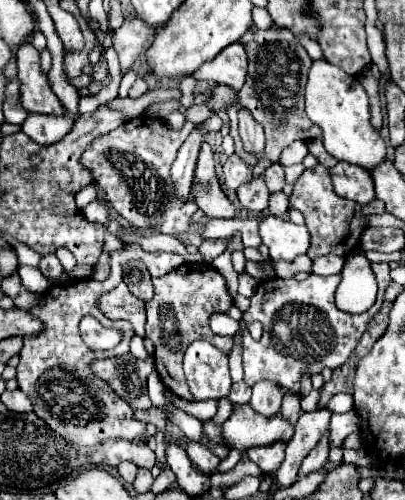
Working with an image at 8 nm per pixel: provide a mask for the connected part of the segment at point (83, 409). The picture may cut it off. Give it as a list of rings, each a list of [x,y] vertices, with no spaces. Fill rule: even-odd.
[[[112,251],[110,253],[110,277],[106,281],[94,281],[94,279],[82,279],[76,281],[74,285],[68,287],[52,287],[52,291],[46,291],[42,295],[42,305],[34,307],[32,313],[36,313],[36,317],[40,317],[44,321],[44,333],[40,337],[30,337],[24,339],[24,347],[20,351],[20,365],[18,365],[18,385],[20,389],[30,397],[32,405],[34,405],[34,413],[38,413],[42,417],[42,421],[46,421],[50,425],[52,431],[56,431],[58,435],[62,435],[70,445],[96,445],[100,441],[106,441],[108,437],[120,437],[120,439],[134,439],[140,437],[144,433],[146,423],[140,423],[132,417],[132,409],[128,407],[128,403],[124,403],[124,399],[118,399],[116,393],[112,393],[112,389],[108,389],[108,385],[104,385],[90,369],[88,365],[94,359],[100,357],[120,356],[130,351],[130,339],[135,334],[132,326],[127,321],[112,321],[106,319],[102,315],[102,311],[98,309],[98,297],[112,291],[120,281],[122,281],[122,267],[116,267],[116,255],[122,253],[120,251]],[[84,315],[92,315],[98,319],[104,326],[108,328],[118,329],[123,333],[122,343],[110,351],[92,351],[84,345],[80,333],[78,333],[78,323]]]

